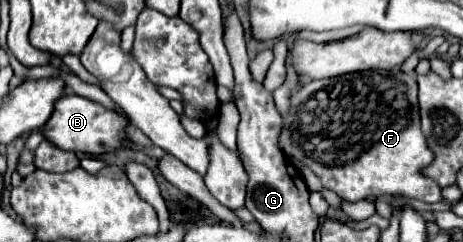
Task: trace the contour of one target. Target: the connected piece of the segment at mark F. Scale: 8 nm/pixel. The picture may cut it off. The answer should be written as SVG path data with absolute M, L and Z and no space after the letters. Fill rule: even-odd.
M401 67L389 71L369 69L303 83L291 95L289 113L283 117L279 147L283 153L307 165L321 179L323 187L335 191L345 201L361 201L369 195L403 195L425 203L445 201L437 181L423 175L423 169L433 163L435 153L429 149L421 131L417 79L415 75L401 71Z

